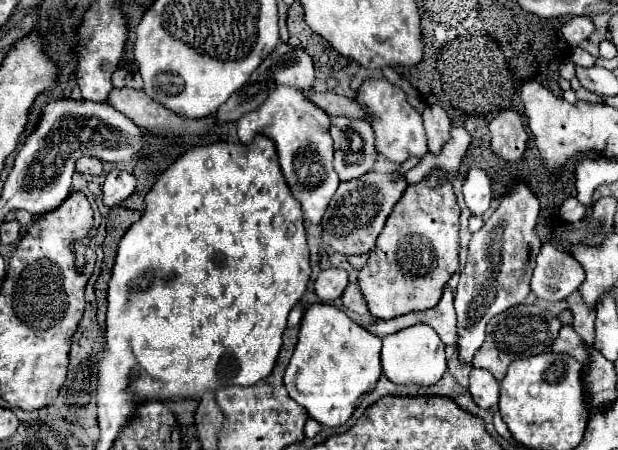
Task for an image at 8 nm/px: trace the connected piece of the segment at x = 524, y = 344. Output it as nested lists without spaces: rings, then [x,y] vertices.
[[[516,305],[506,309],[504,313],[500,313],[498,317],[494,317],[488,327],[486,327],[486,341],[482,345],[482,349],[478,349],[472,365],[478,369],[486,369],[490,371],[498,381],[504,379],[506,369],[512,361],[522,359],[522,357],[530,357],[530,355],[538,355],[548,351],[556,337],[558,331],[562,329],[562,321],[558,319],[558,315],[554,315],[550,309],[540,307],[540,305]]]

